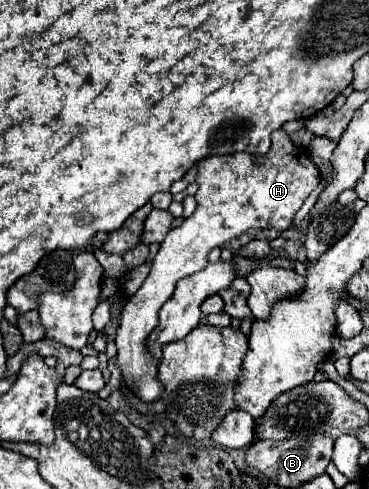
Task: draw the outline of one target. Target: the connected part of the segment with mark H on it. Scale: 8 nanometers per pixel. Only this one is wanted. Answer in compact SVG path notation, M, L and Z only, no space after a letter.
M283 130L271 134L273 144L265 156L253 156L237 152L229 156L209 156L199 162L195 182L199 190L195 194L197 210L185 218L179 228L173 228L163 240L157 256L153 258L151 272L143 286L127 300L121 322L117 328L117 364L123 372L127 386L135 390L135 396L143 402L155 402L161 398L161 382L157 380L157 362L151 360L145 340L157 326L159 308L173 296L175 284L203 270L213 248L241 236L255 228L287 230L293 226L295 212L303 206L305 198L319 186L321 176L305 148L297 148Z

